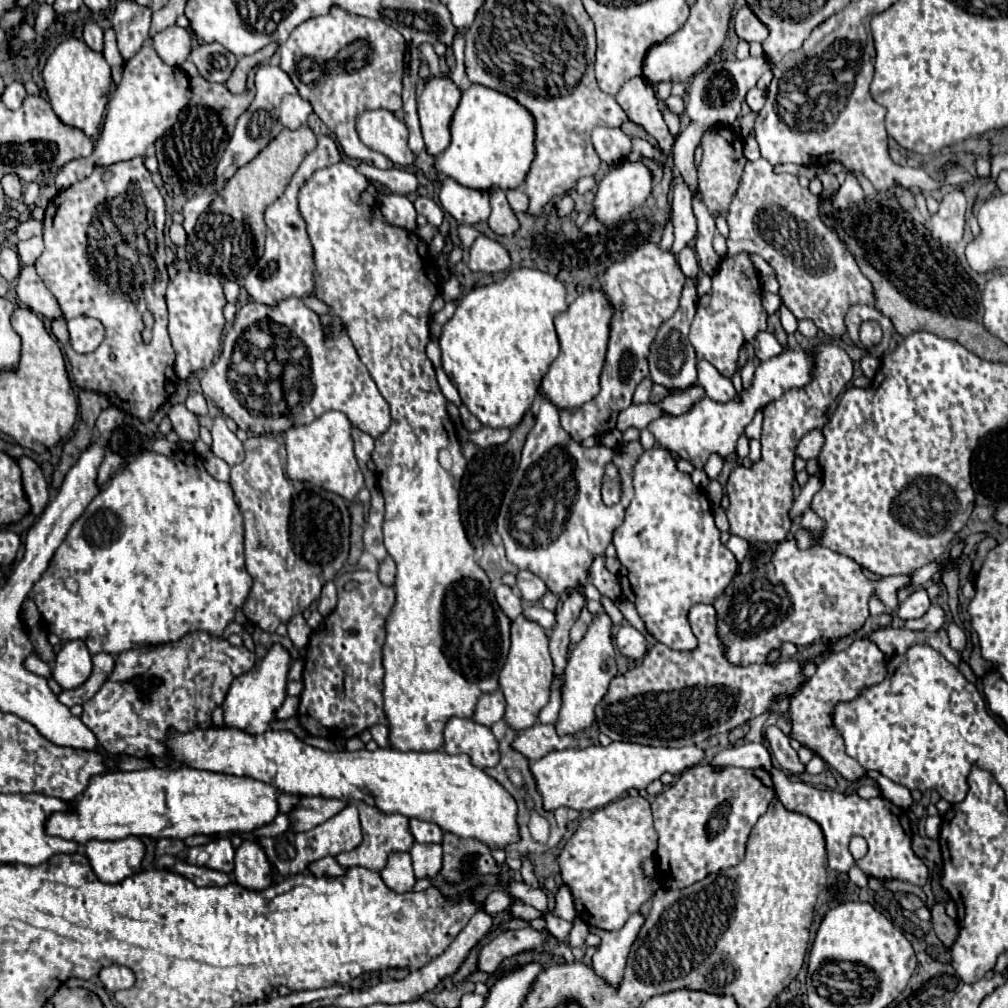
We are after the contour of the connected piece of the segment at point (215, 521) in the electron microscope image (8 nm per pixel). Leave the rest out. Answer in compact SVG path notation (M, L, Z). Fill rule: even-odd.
M145 450L135 460L131 460L119 474L115 474L101 488L101 492L91 500L91 504L85 508L85 512L73 522L67 538L63 540L63 544L53 554L53 558L49 562L49 568L35 582L35 586L31 590L31 598L35 600L35 604L37 604L37 608L43 616L45 626L51 632L55 632L63 642L85 640L91 654L107 652L111 656L117 656L117 654L121 654L129 648L135 648L135 644L145 646L145 644L177 642L183 636L187 636L191 632L197 632L197 630L209 632L213 636L221 636L223 630L227 628L227 624L233 620L235 610L243 606L251 584L253 584L253 580L247 574L245 562L243 562L243 518L241 518L241 512L235 504L231 484L229 482L219 482L213 476L209 476L209 472L205 472L203 460L199 458L197 452L177 450L171 456L161 456L157 452ZM67 578L73 578L77 582L77 592L69 592L65 588Z

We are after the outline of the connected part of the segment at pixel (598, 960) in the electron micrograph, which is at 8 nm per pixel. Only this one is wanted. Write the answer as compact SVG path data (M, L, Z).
M637 912L617 932L591 928L591 932L601 938L601 946L593 954L593 964L591 966L593 966L595 974L599 978L603 978L607 984L611 984L611 986L619 986L621 984L631 944L635 942L643 922L645 922L645 918Z

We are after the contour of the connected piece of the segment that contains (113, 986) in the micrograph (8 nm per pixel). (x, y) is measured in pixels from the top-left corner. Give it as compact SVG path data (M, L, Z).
M107 966L99 972L99 978L103 982L103 986L111 992L117 992L117 990L127 990L135 984L135 974L127 968L127 966Z

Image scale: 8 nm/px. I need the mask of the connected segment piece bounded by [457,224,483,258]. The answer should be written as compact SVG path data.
M459 226L457 228L457 236L459 236L459 244L461 244L461 248L463 248L463 256L467 258L467 252L469 252L469 248L471 248L471 244L475 242L475 238L479 238L479 236L483 236L479 230L475 230L473 226Z

